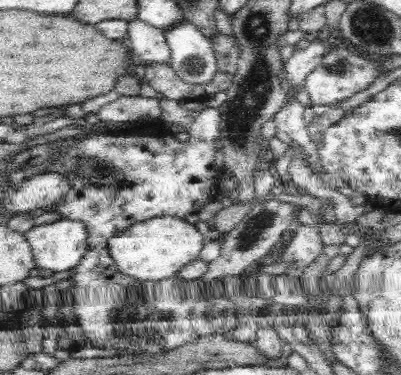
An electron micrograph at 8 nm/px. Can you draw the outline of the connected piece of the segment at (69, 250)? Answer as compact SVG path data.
M70 219L34 225L23 234L31 247L36 272L70 271L76 267L87 249L87 229L82 223Z

